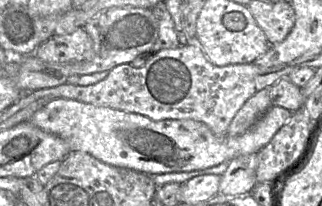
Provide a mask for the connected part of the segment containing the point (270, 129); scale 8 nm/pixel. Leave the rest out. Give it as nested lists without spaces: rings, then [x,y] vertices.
[[[55,99],[37,110],[29,121],[64,140],[71,152],[82,151],[111,166],[157,175],[207,169],[243,155],[258,153],[291,115],[286,108],[272,106],[244,134],[230,137],[217,136],[206,124],[192,119],[154,121],[138,113]]]

